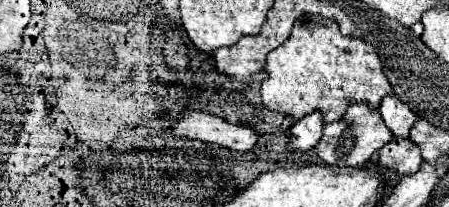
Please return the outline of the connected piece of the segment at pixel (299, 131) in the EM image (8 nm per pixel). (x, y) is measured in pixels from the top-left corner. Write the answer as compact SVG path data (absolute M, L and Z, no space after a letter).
M318 112L304 116L300 122L296 122L292 126L290 140L288 140L290 150L302 150L302 152L312 150L320 142L322 126L324 126L324 122L322 122L322 116Z

